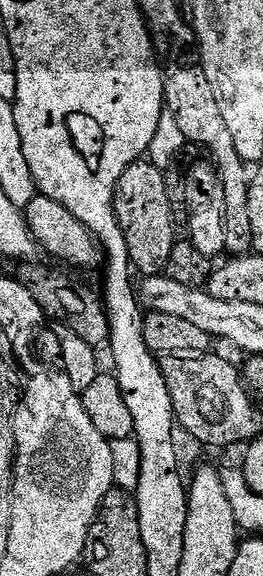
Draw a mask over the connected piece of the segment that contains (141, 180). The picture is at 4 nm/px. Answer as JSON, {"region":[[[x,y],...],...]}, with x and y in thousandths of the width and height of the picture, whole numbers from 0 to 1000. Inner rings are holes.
{"region":[[[536,276],[479,290],[433,332],[433,366],[494,436],[502,465],[548,481],[601,481],[635,469],[646,436],[677,417],[677,398],[658,389],[646,351],[631,339],[624,302],[627,295],[559,276]]]}

